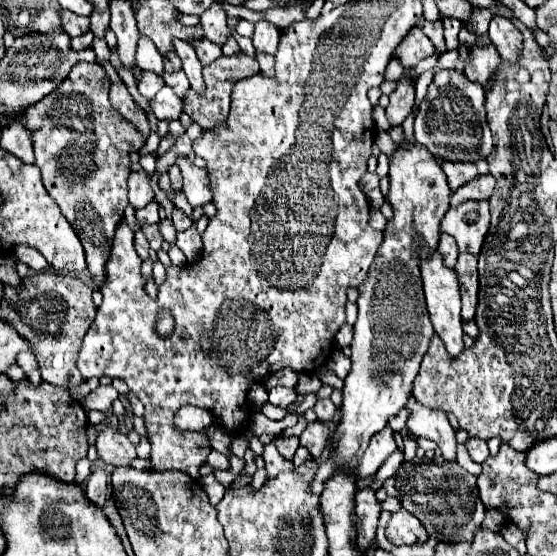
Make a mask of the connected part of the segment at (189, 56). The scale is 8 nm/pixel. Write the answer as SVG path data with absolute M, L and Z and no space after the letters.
M180 39L174 41L174 51L182 59L182 69L190 81L190 87L196 87L196 91L202 89L202 65L196 57L196 51L186 41Z

